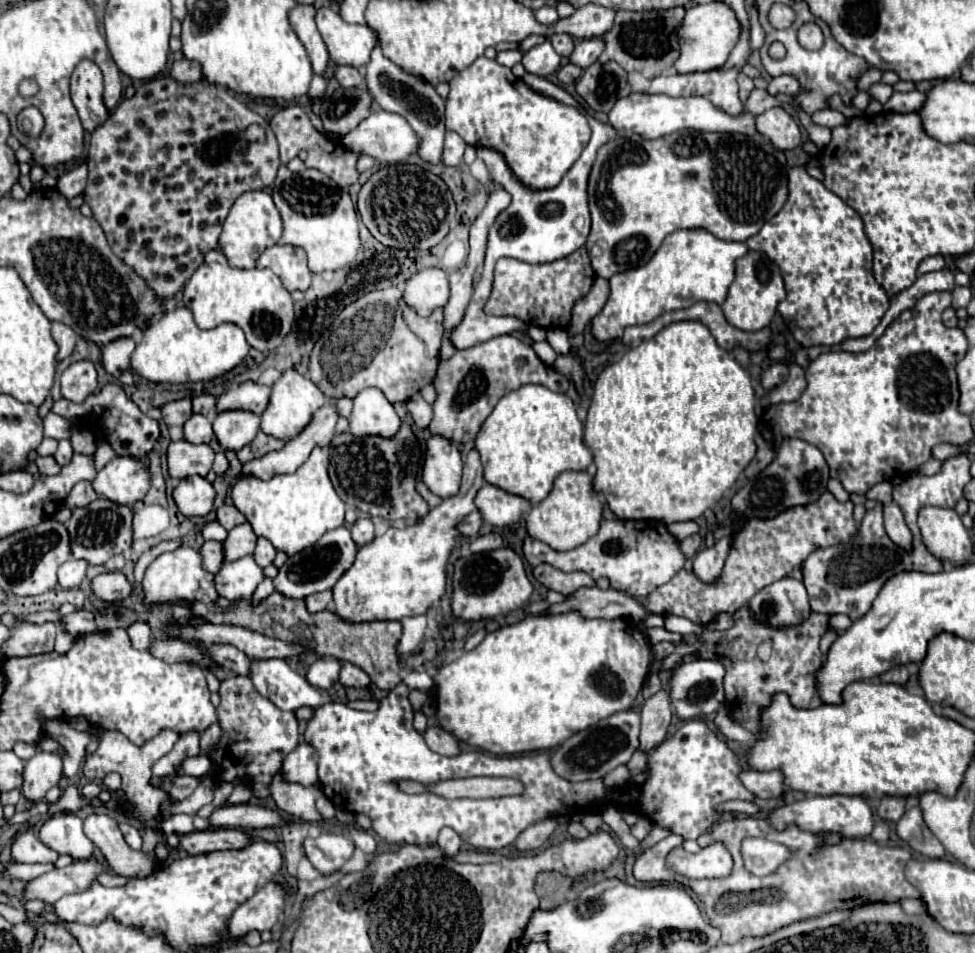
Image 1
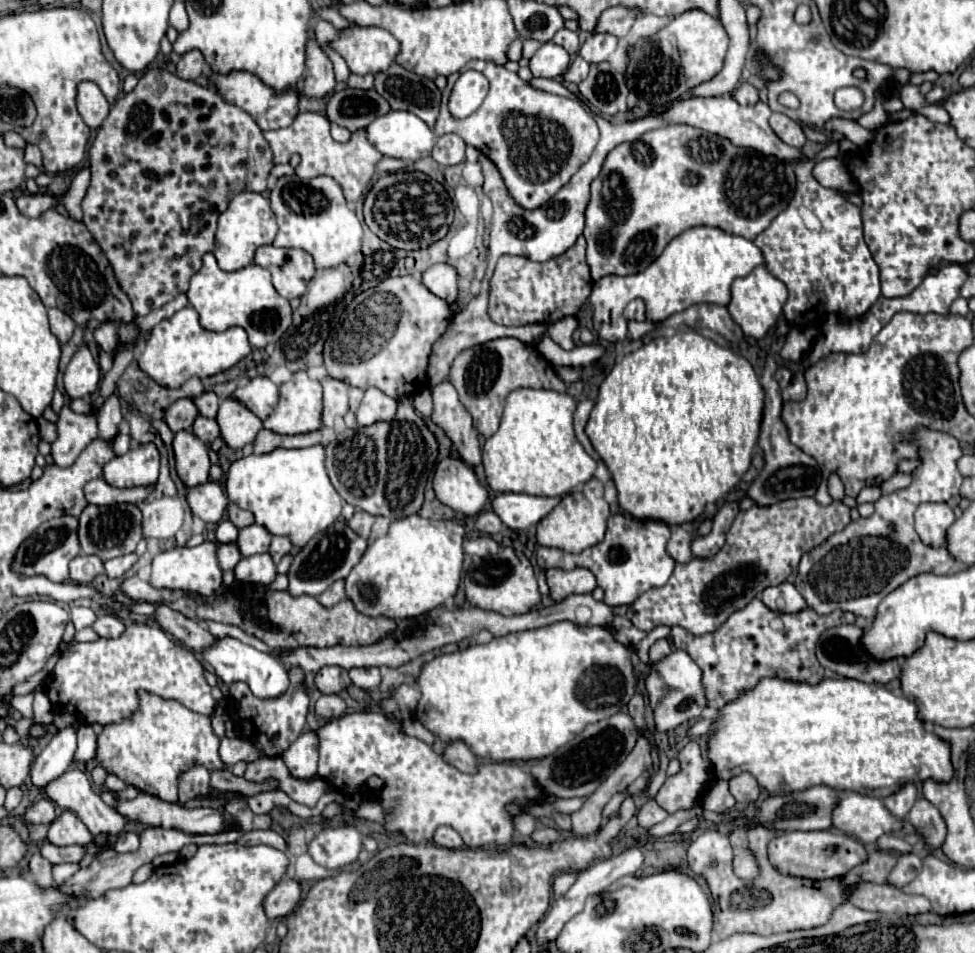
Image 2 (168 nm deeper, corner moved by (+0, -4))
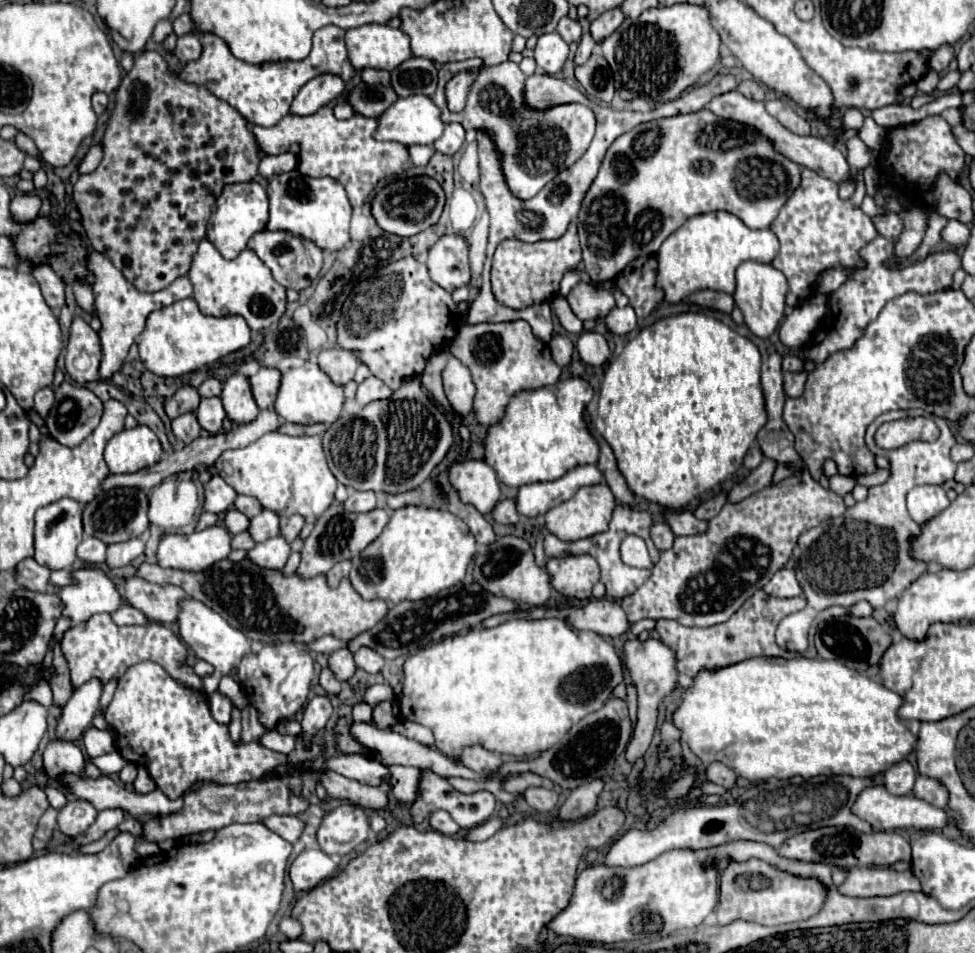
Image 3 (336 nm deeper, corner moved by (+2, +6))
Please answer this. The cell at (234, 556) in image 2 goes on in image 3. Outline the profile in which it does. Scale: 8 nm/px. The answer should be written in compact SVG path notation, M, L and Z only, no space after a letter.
M241 532L237 536L233 536L233 548L243 548L243 550L251 550L255 546L255 540L251 538L249 532Z

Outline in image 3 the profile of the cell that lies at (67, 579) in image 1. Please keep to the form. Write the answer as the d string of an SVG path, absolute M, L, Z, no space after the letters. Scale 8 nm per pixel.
M87 536L79 548L77 548L77 556L85 562L85 564L103 564L105 562L105 550L107 546L93 536Z

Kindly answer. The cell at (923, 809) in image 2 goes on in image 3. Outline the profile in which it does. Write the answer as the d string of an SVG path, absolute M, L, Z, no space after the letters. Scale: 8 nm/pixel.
M917 776L913 794L915 794L917 798L927 800L929 804L933 804L933 806L937 806L937 808L947 806L947 800L949 800L947 788L945 788L939 780L929 778L929 776Z

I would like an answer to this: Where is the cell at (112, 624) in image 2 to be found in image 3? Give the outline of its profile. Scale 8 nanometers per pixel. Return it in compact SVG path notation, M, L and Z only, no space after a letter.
M129 604L121 606L111 616L113 616L113 622L119 626L123 626L123 624L151 624L151 620L143 612L139 612L137 608L133 608Z

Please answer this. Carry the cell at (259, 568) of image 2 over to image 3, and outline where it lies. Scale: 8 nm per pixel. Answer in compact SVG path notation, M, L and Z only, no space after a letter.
M283 536L269 538L265 542L259 542L253 550L247 552L247 558L259 564L261 568L271 568L271 570L281 570L287 564L287 558L291 554L291 546Z

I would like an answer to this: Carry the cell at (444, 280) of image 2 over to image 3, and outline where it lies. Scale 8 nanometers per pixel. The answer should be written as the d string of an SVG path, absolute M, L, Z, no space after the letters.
M457 234L441 236L429 250L427 268L431 280L447 292L467 286L471 280L467 240Z

